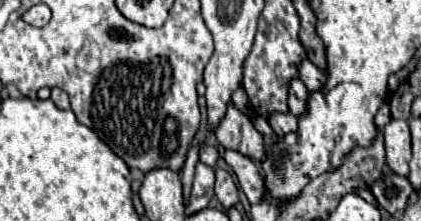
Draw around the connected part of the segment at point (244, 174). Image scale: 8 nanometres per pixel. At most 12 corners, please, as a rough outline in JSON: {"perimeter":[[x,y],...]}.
{"perimeter":[[234,149],[224,161],[234,169],[248,201],[260,203],[262,173],[258,163]]}

